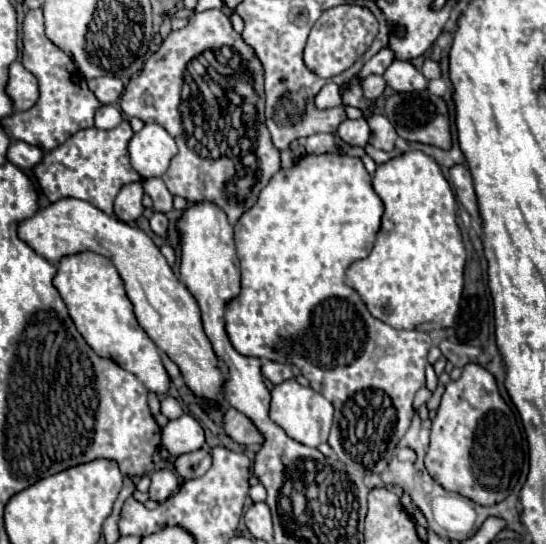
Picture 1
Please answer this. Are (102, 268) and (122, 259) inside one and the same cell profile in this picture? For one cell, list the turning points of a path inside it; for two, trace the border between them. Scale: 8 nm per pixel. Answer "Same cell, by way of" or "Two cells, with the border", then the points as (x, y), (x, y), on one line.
Two cells, with the border (56, 264), (59, 264), (63, 257), (78, 255), (87, 251), (107, 257), (119, 272), (119, 277), (123, 280), (127, 297), (133, 304), (135, 314)

